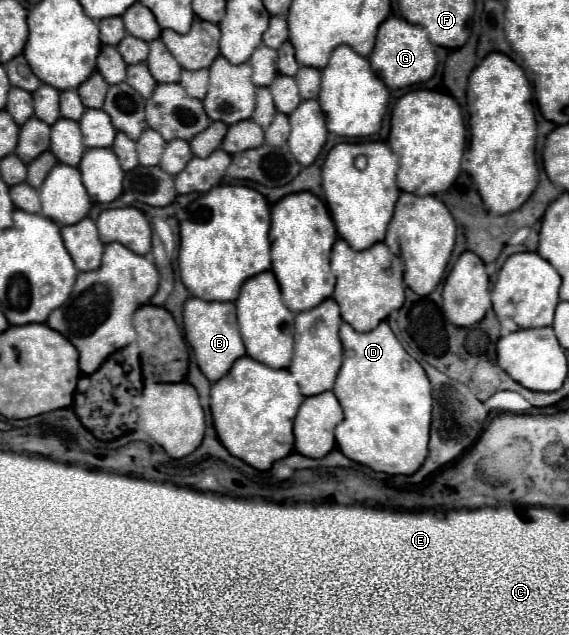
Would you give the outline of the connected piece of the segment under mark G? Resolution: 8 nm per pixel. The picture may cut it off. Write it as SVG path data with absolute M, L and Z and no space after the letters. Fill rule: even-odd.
M390 16L388 20L384 20L380 24L380 30L376 36L376 46L374 46L372 54L368 56L368 60L370 60L372 70L378 74L378 78L388 88L394 88L394 90L430 80L434 76L436 64L438 64L434 46L430 44L426 30L406 22L404 18L396 18L396 16Z

